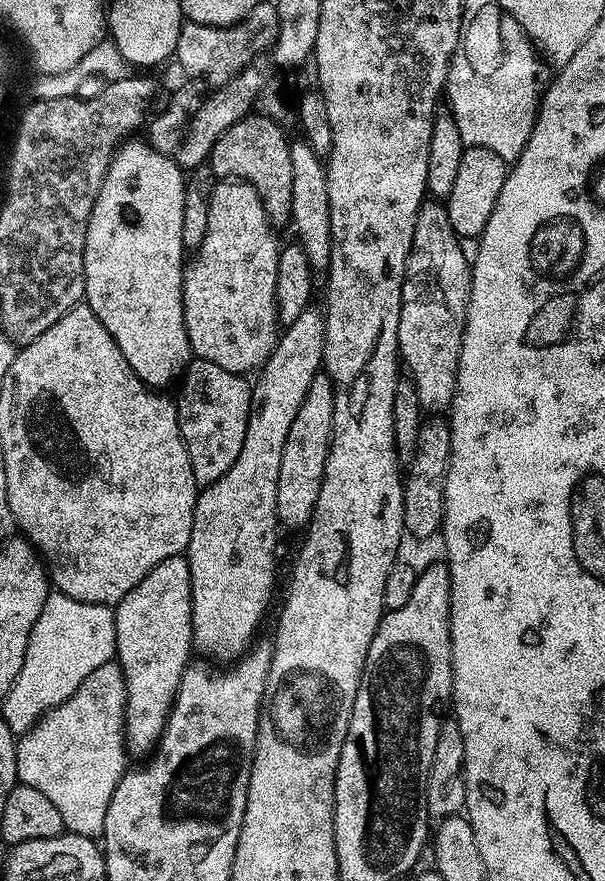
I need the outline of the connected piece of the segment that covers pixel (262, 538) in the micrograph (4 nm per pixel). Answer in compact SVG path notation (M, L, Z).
M310 306L302 314L298 314L298 318L294 318L294 322L279 333L276 348L255 377L257 380L254 380L252 384L252 405L250 406L250 422L246 426L246 442L242 442L242 454L238 454L238 462L234 462L234 466L230 466L230 470L226 470L226 474L222 474L222 478L218 478L218 482L199 489L186 553L190 566L190 586L192 587L192 635L195 647L199 651L201 648L206 655L213 656L216 660L228 660L224 662L239 660L257 639L256 631L259 630L260 623L263 622L264 615L268 612L268 603L272 600L272 587L276 584L276 532L278 533L276 499L278 498L278 470L282 467L282 446L286 446L286 434L290 434L290 426L294 423L294 417L298 414L298 409L302 407L302 402L306 402L306 390L310 390L310 382L314 382L314 378L322 370L323 362L324 312L316 309L316 306Z

